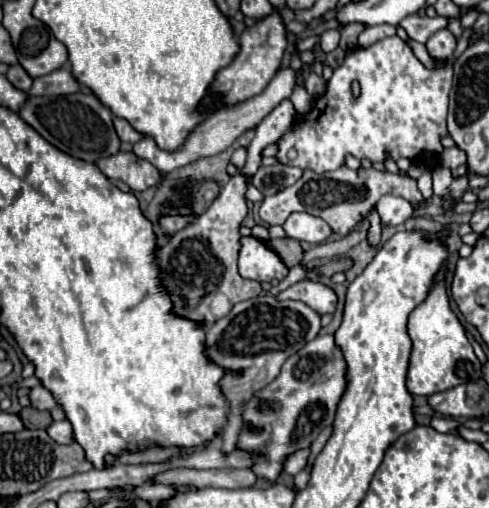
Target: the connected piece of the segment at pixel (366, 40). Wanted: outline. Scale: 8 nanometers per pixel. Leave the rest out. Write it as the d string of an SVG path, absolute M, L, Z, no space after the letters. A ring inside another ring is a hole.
M380 24L380 26L368 26L360 36L358 36L358 42L362 46L370 46L382 38L388 38L388 36L394 36L396 34L396 26L390 24Z

